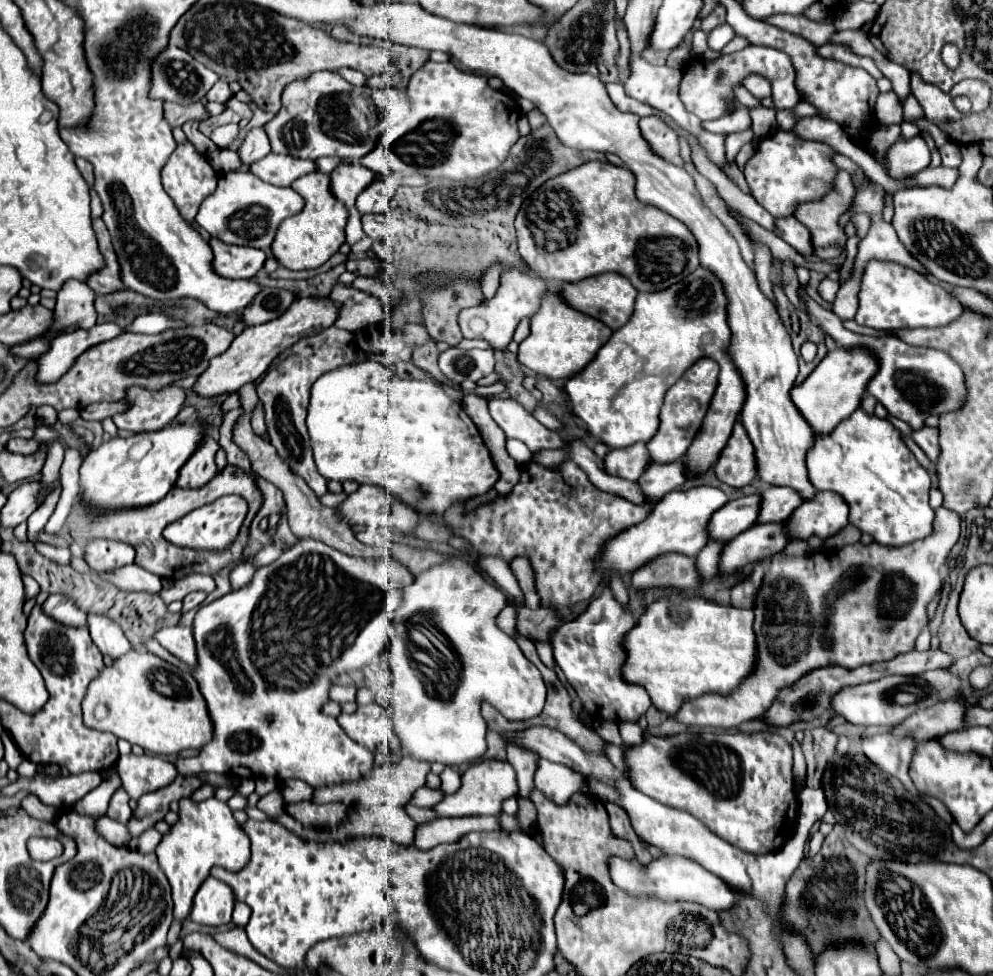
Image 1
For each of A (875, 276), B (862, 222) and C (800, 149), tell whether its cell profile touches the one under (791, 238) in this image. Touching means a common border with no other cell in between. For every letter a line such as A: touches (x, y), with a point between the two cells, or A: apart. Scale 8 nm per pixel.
A: apart
B: apart
C: touches (784, 217)

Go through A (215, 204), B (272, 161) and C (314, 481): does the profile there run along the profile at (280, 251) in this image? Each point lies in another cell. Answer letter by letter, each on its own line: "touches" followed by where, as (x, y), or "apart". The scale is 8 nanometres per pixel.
A: touches (290, 216)
B: touches (302, 176)
C: apart

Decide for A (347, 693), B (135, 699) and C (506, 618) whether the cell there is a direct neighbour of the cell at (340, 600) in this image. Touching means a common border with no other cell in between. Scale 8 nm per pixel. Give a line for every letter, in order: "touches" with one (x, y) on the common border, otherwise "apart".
A: touches (328, 691)
B: touches (205, 706)
C: apart

